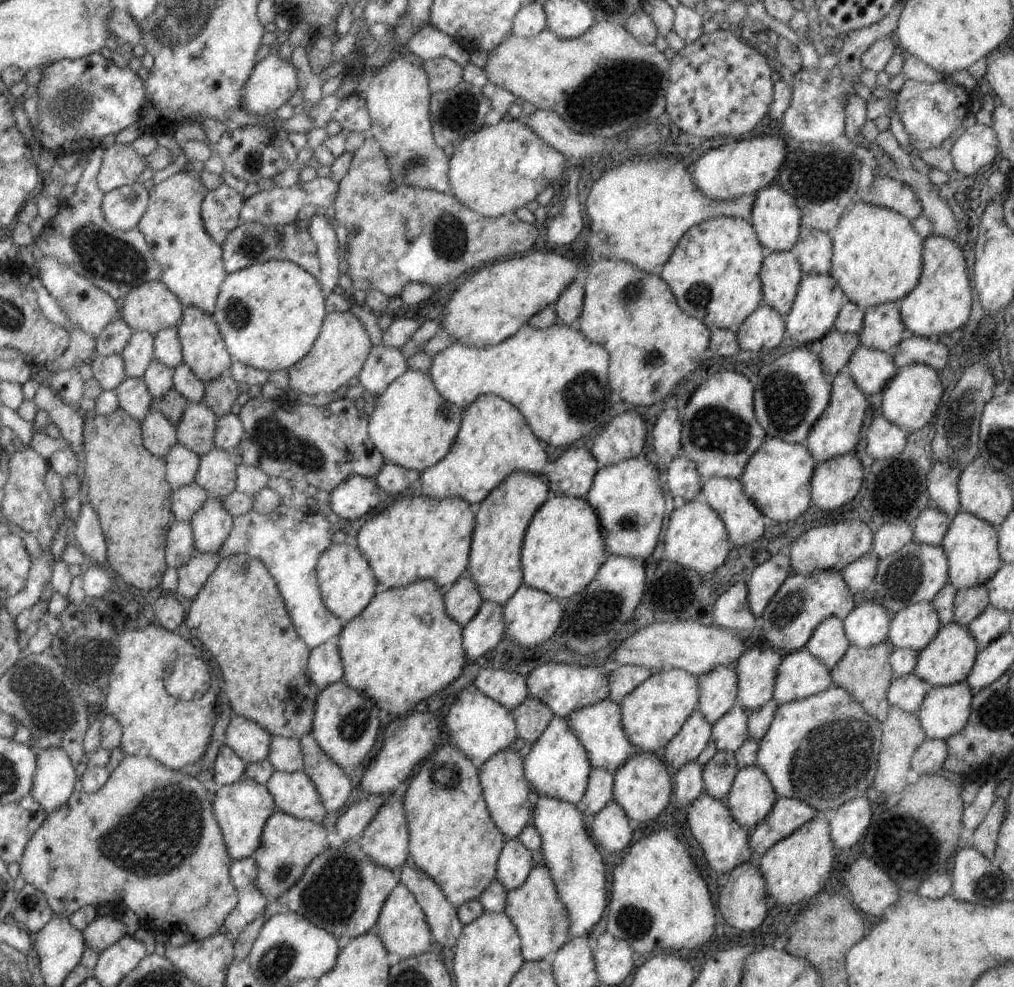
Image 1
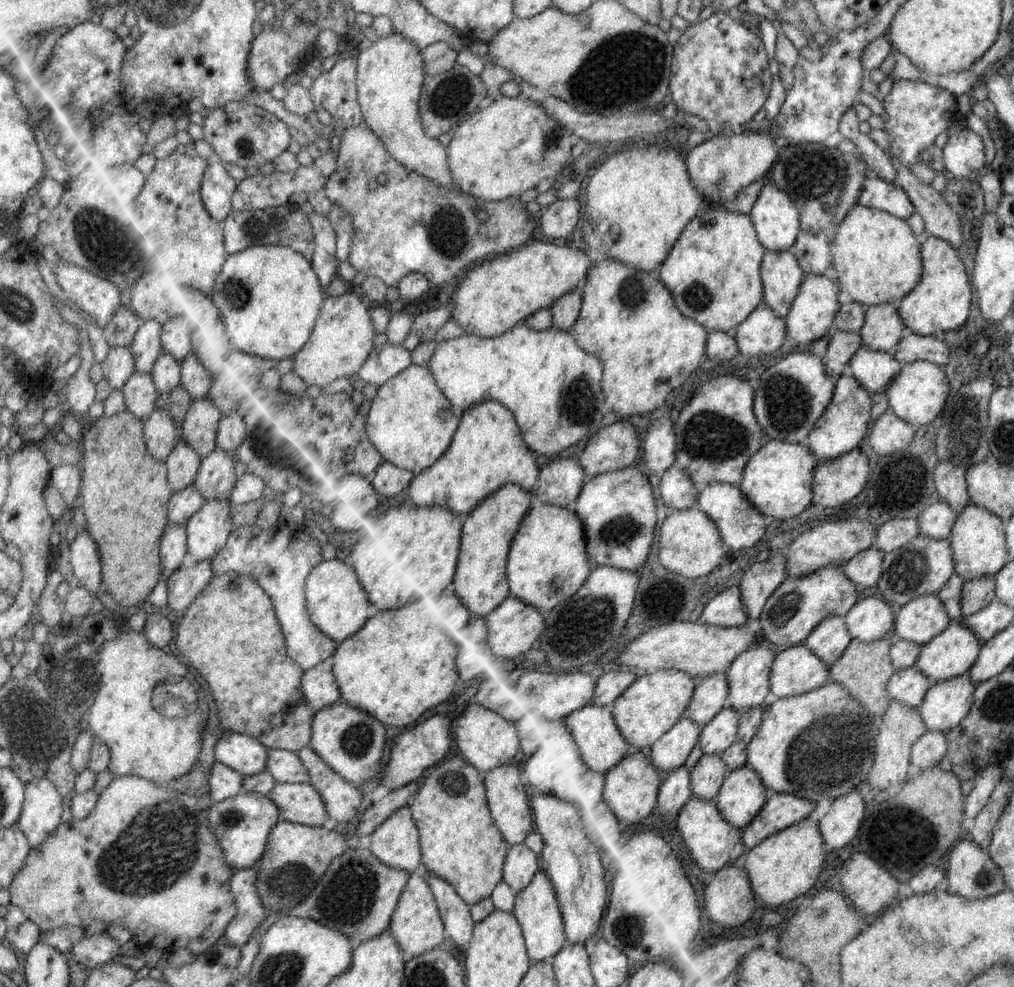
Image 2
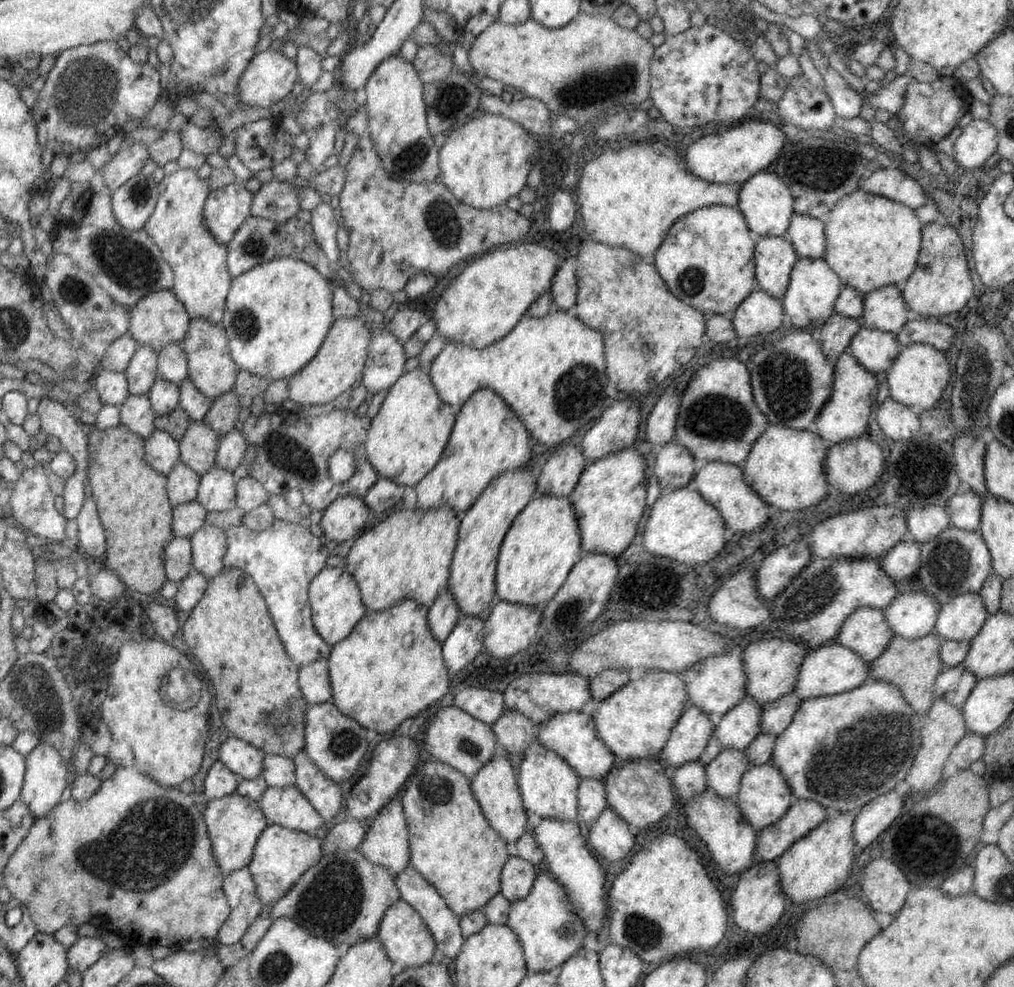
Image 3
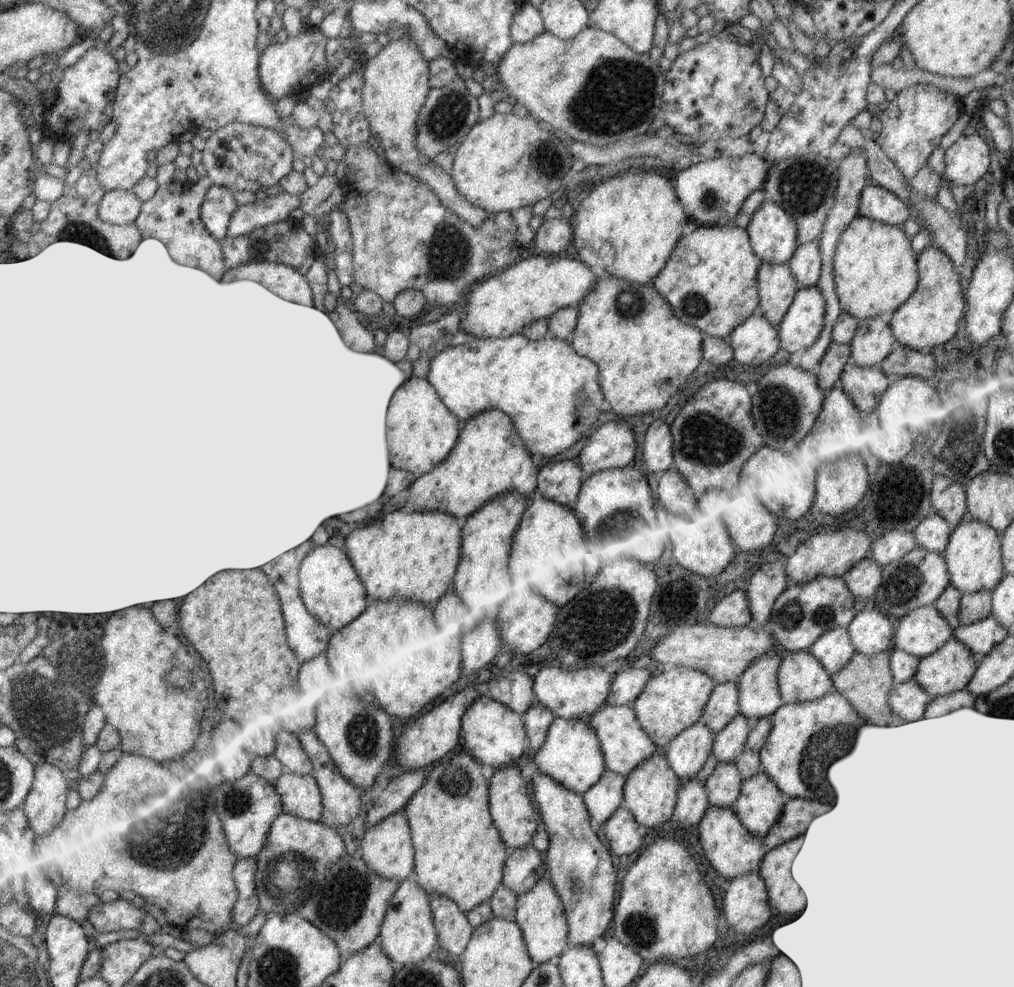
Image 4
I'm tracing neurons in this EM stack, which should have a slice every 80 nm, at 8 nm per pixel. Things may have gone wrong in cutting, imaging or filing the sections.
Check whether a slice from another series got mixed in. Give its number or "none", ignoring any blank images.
none

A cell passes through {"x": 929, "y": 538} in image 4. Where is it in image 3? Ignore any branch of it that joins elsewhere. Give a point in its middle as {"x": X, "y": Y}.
{"x": 964, "y": 511}

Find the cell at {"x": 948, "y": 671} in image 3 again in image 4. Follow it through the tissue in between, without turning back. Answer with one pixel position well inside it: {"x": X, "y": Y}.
{"x": 906, "y": 698}

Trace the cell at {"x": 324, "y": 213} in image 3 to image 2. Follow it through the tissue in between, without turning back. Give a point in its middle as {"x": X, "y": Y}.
{"x": 323, "y": 264}

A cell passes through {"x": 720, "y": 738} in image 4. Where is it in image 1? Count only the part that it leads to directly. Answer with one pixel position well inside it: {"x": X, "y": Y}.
{"x": 730, "y": 731}

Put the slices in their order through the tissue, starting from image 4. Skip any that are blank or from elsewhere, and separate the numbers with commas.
4, 2, 1, 3

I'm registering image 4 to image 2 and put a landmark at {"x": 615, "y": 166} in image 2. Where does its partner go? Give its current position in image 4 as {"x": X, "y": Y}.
{"x": 607, "y": 187}

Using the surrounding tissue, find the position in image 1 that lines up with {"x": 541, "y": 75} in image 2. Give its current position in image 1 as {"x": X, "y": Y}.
{"x": 541, "y": 96}

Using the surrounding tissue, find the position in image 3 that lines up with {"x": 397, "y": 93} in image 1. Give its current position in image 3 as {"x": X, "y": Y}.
{"x": 393, "y": 82}

